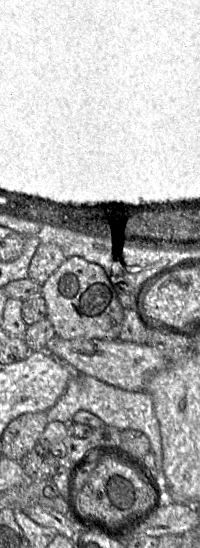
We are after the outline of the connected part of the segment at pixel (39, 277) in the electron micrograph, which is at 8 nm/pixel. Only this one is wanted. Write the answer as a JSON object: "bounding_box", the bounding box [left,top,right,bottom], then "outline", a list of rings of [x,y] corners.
{"bounding_box":[27,243,65,284],"outline":[[[41,243],[30,262],[27,278],[43,284],[65,259],[59,246]]]}

